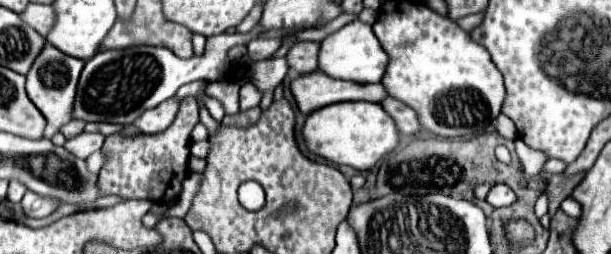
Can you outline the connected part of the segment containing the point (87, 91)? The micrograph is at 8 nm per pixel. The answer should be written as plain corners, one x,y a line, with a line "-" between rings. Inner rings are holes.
257,24
247,34
223,33
206,40
206,52
194,58
176,58
174,52
160,46
132,46
124,50
104,50
90,58
80,74
72,118
84,122
114,122
132,124
144,110
156,108
160,102
172,98
176,90
194,80
224,80
232,72
232,62
226,52
236,45
247,45
264,32

